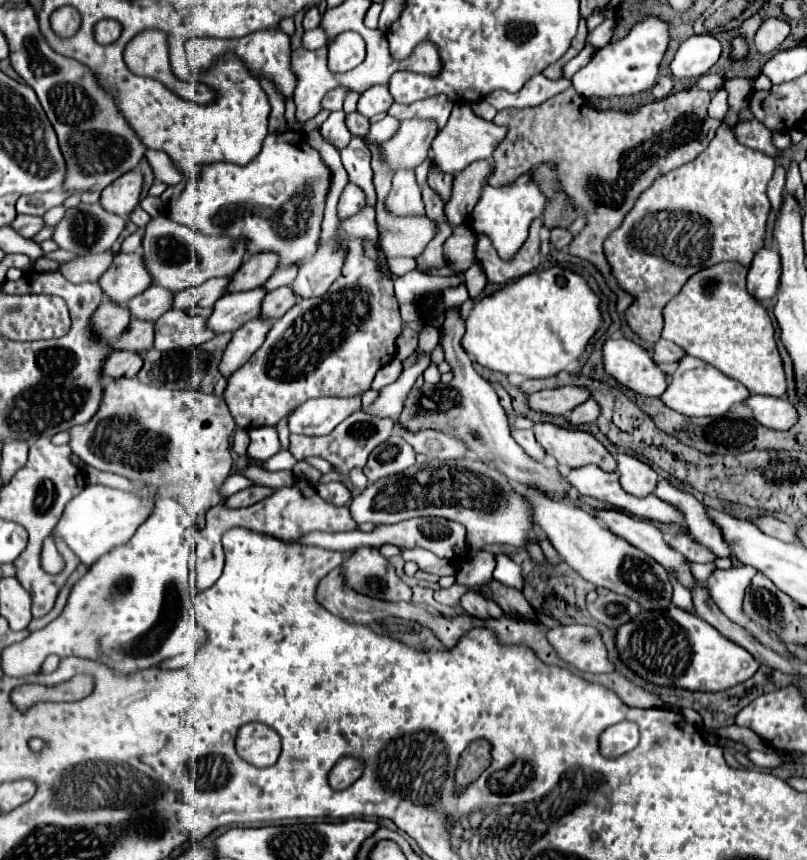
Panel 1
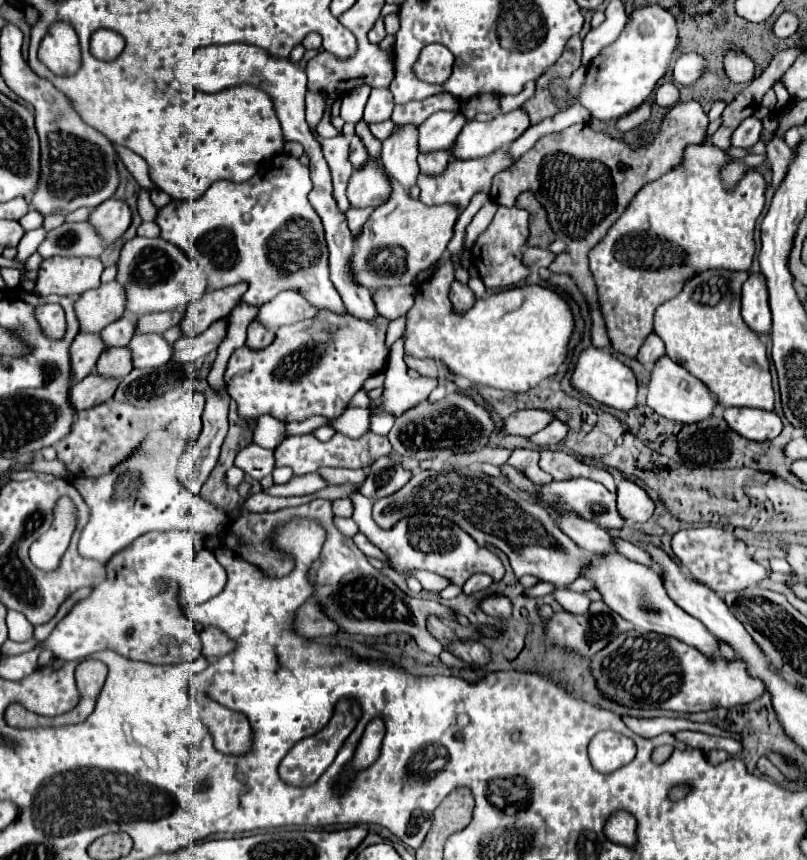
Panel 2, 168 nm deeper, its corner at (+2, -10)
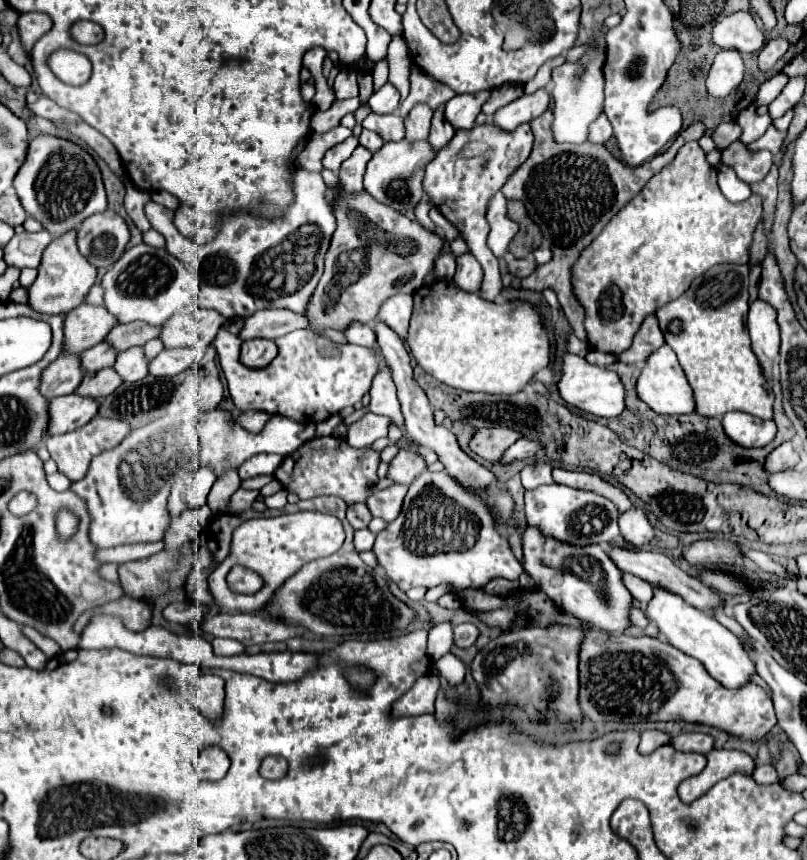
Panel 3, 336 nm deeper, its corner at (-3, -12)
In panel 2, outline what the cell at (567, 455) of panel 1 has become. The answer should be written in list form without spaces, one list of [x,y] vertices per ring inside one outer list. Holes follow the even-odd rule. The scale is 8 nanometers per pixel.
[[[540,450],[540,468],[544,472],[548,472],[554,480],[568,480],[568,478],[584,476],[584,478],[592,478],[592,480],[604,484],[610,492],[616,492],[614,478],[610,476],[608,470],[590,466],[562,450]]]

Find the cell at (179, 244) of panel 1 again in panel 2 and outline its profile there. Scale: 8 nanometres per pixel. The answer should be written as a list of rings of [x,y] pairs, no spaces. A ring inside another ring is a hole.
[[[132,238],[124,244],[118,260],[118,282],[128,288],[126,310],[132,314],[150,314],[164,310],[186,310],[194,300],[200,300],[208,292],[206,274],[200,270],[198,262],[190,260],[184,250],[164,242],[164,238]]]

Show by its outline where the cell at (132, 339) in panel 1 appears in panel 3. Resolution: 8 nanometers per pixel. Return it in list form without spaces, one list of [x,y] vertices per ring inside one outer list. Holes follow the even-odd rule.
[[[105,368],[101,372],[95,372],[93,376],[85,376],[81,380],[81,384],[77,386],[75,394],[79,396],[91,396],[93,400],[105,398],[111,392],[115,392],[115,388],[121,384],[121,378],[117,376],[117,372],[113,372],[113,368]]]

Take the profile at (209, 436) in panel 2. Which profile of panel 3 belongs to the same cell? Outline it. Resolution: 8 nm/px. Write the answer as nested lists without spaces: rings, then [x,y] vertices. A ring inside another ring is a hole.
[[[201,468],[197,472],[189,472],[179,478],[171,486],[171,494],[167,500],[167,512],[171,518],[177,518],[183,510],[201,508],[207,504],[207,494],[215,482],[213,472],[209,468]]]

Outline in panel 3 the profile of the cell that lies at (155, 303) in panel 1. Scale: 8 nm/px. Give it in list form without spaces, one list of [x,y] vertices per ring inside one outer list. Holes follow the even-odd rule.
[[[101,342],[85,352],[81,352],[81,370],[85,374],[93,374],[93,372],[99,372],[103,368],[111,368],[113,366],[113,360],[115,360],[117,352],[113,352],[113,348],[109,348],[109,344]]]

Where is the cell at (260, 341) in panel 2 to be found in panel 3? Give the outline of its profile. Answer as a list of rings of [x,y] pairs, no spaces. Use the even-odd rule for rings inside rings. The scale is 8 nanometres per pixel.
[[[247,340],[241,346],[241,362],[247,368],[265,368],[277,356],[277,346],[271,340]]]

